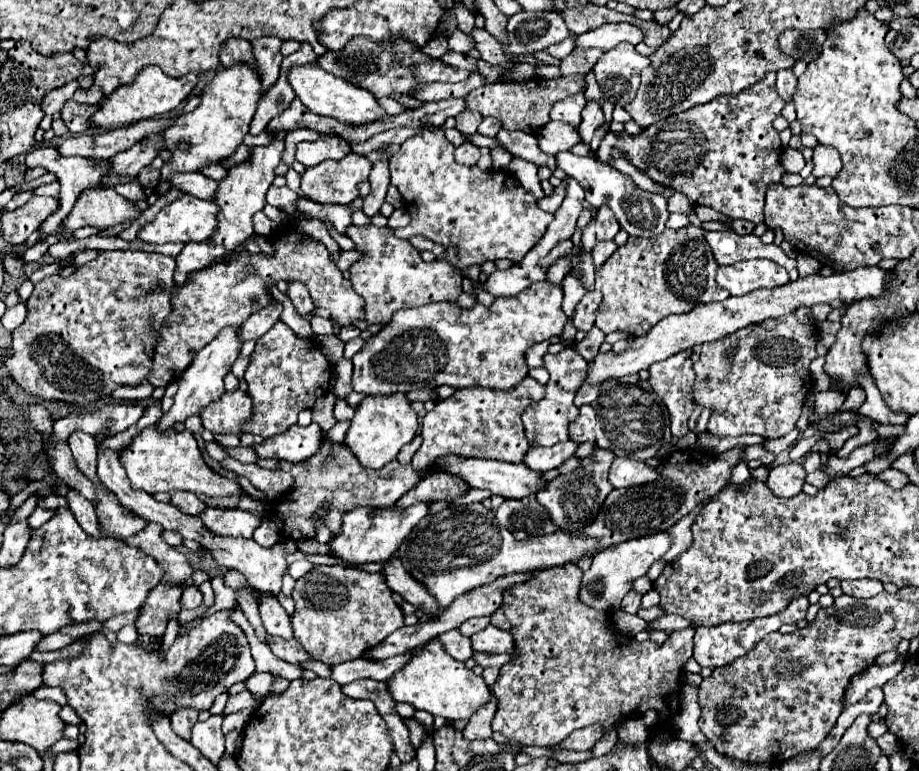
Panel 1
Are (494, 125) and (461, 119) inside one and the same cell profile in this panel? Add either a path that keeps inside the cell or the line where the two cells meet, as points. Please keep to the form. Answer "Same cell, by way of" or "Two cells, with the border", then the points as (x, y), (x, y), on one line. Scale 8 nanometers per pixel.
Two cells, with the border (478, 132), (477, 129), (479, 128), (479, 125), (481, 125), (481, 123), (483, 122), (484, 118)

